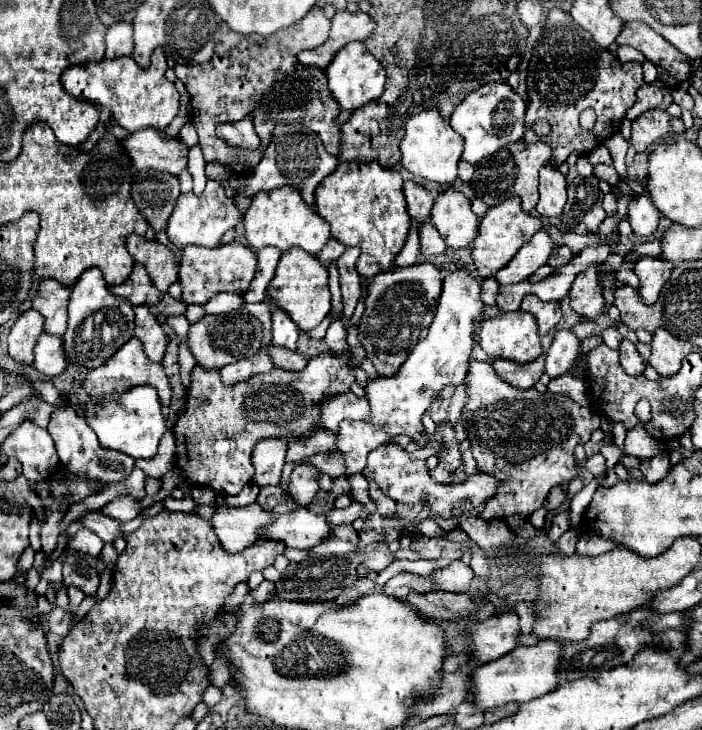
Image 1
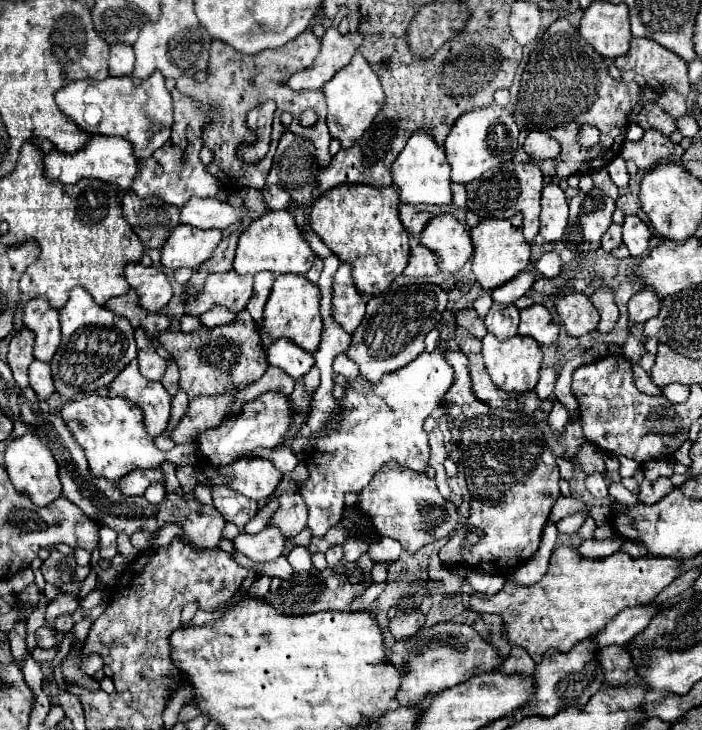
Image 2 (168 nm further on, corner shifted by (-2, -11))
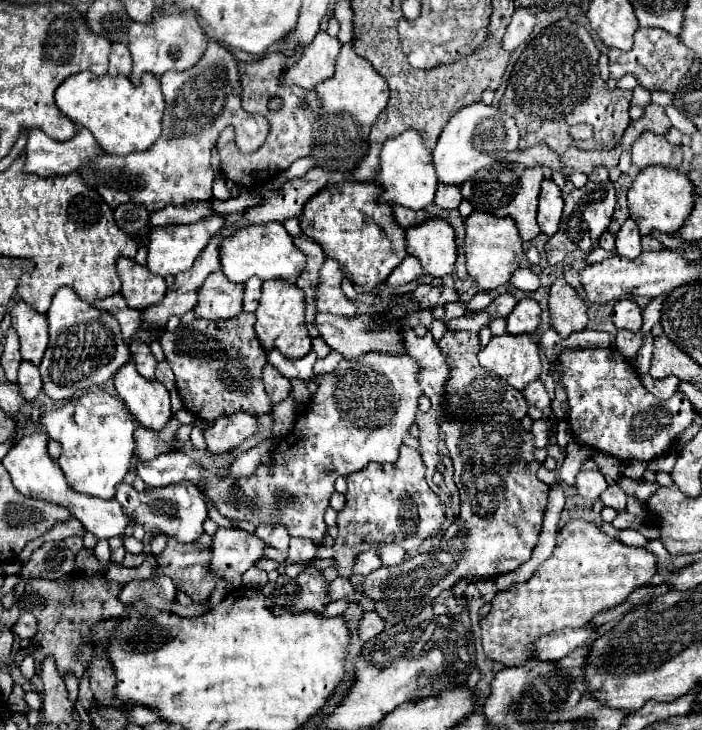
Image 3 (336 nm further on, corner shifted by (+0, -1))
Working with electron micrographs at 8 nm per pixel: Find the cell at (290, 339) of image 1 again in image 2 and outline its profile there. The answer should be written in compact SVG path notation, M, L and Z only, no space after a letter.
M278 339L268 347L268 363L298 379L310 371L314 357L312 353L302 351L302 347L294 347L294 343L290 343L288 339Z

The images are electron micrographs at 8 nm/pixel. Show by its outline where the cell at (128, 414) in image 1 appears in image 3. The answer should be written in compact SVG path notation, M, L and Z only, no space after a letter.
M94 391L80 399L68 401L60 409L46 411L40 421L48 437L62 447L58 465L70 489L100 499L112 499L116 493L116 485L126 477L128 467L134 459L132 433L136 429L136 423L126 411L124 403L104 391Z

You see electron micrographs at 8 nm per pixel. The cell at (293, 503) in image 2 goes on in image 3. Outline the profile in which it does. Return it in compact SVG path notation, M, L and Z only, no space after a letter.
M260 525L256 531L256 537L260 537L268 547L274 547L282 553L288 551L288 541L290 541L290 535L284 527L272 527L272 525Z

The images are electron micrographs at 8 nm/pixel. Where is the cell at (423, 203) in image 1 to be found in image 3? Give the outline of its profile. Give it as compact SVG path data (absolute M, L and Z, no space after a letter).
M392 205L394 211L394 219L402 229L408 229L412 225L420 225L422 221L428 219L426 211L412 211L412 209L404 209L402 205Z

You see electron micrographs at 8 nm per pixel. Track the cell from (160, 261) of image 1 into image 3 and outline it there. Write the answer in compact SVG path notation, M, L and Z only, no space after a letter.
M120 257L116 261L116 271L122 281L122 297L132 309L144 311L146 307L162 301L166 293L166 281L152 275L144 265L138 265L134 259Z

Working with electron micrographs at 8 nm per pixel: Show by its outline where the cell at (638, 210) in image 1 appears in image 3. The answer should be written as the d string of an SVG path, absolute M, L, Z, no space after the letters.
M628 219L622 229L618 231L616 235L616 251L620 257L626 257L626 259L636 259L640 253L642 253L642 247L640 247L640 233L638 233L638 227L632 219Z

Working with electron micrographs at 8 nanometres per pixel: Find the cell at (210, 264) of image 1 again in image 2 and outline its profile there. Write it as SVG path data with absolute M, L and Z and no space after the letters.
M234 269L228 273L214 273L206 277L206 287L190 303L184 303L186 315L200 317L214 305L224 305L232 311L242 311L252 297L252 275L238 275Z

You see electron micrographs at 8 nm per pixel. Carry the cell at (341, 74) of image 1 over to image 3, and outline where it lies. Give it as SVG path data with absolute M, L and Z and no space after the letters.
M346 43L340 49L334 77L318 83L314 91L322 107L320 117L314 121L312 127L314 147L310 157L314 157L314 167L322 167L350 177L362 157L368 155L370 129L378 113L382 113L382 109L386 109L388 105L388 83L374 71L374 67L364 57L354 53L352 43Z

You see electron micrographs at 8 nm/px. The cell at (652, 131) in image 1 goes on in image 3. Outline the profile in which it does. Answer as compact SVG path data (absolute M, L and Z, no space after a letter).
M642 133L630 149L632 165L644 169L650 165L662 165L668 169L678 169L682 163L682 149L668 143L666 137L654 133Z

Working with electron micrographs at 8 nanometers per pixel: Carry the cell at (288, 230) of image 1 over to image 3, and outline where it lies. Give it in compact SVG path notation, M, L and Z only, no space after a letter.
M278 221L264 225L248 225L220 241L220 265L224 275L232 283L246 283L250 277L258 277L262 281L284 279L288 283L296 283L298 275L304 269L304 263L306 263L304 253L296 249L292 237Z

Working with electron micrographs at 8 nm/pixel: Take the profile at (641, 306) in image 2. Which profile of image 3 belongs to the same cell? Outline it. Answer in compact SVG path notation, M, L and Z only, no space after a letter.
M618 301L614 305L614 313L612 313L612 323L618 327L618 329L626 329L626 331L632 331L632 333L640 333L642 329L642 315L640 315L640 307L636 301Z

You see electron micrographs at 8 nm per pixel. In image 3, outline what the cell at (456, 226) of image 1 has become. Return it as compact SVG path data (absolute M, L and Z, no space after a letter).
M442 219L414 225L406 229L406 251L422 263L426 275L444 277L452 273L456 263L454 229Z

